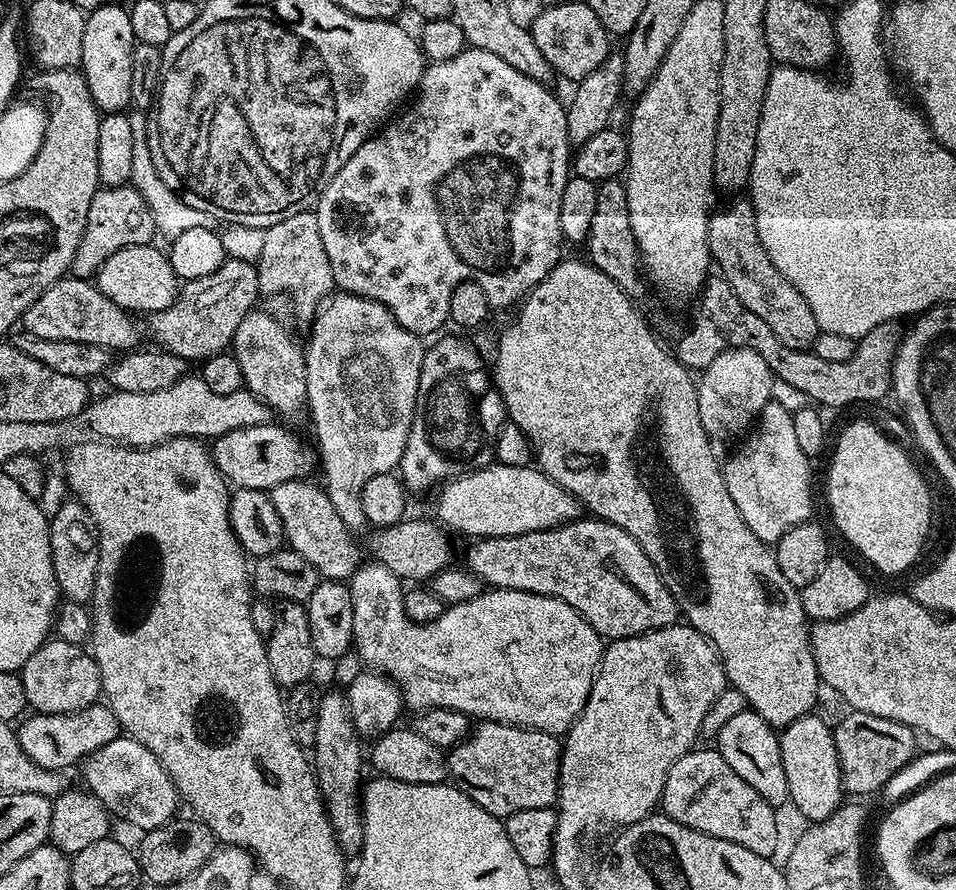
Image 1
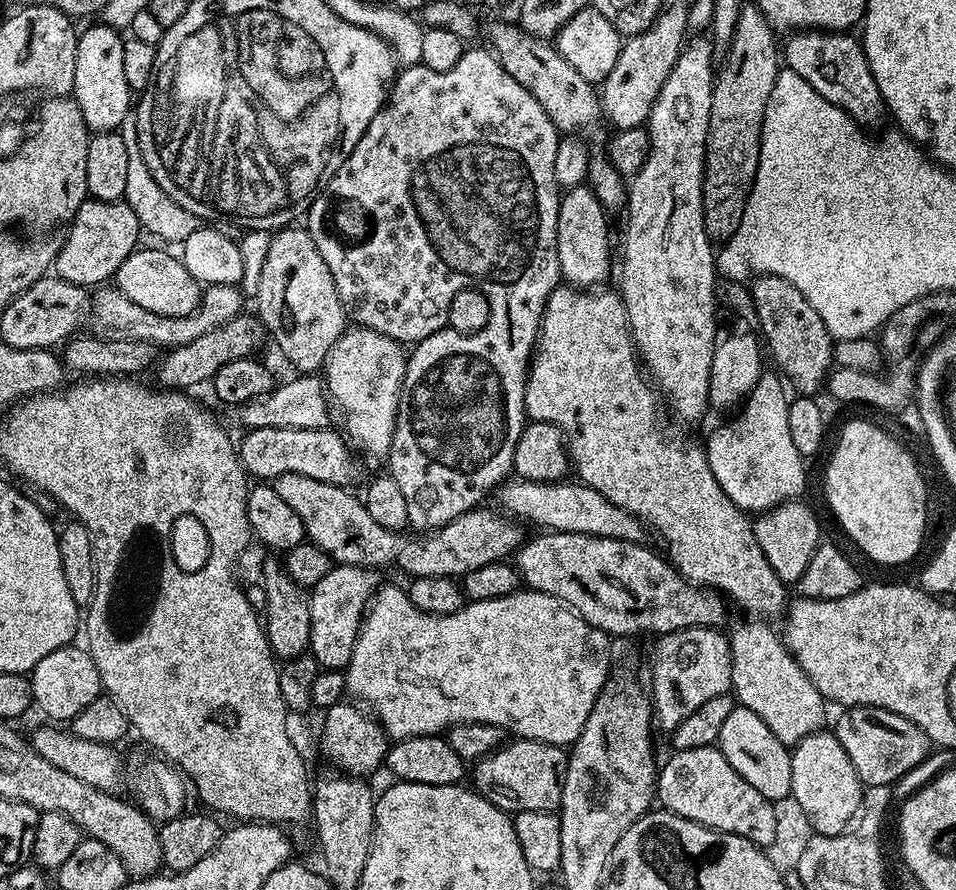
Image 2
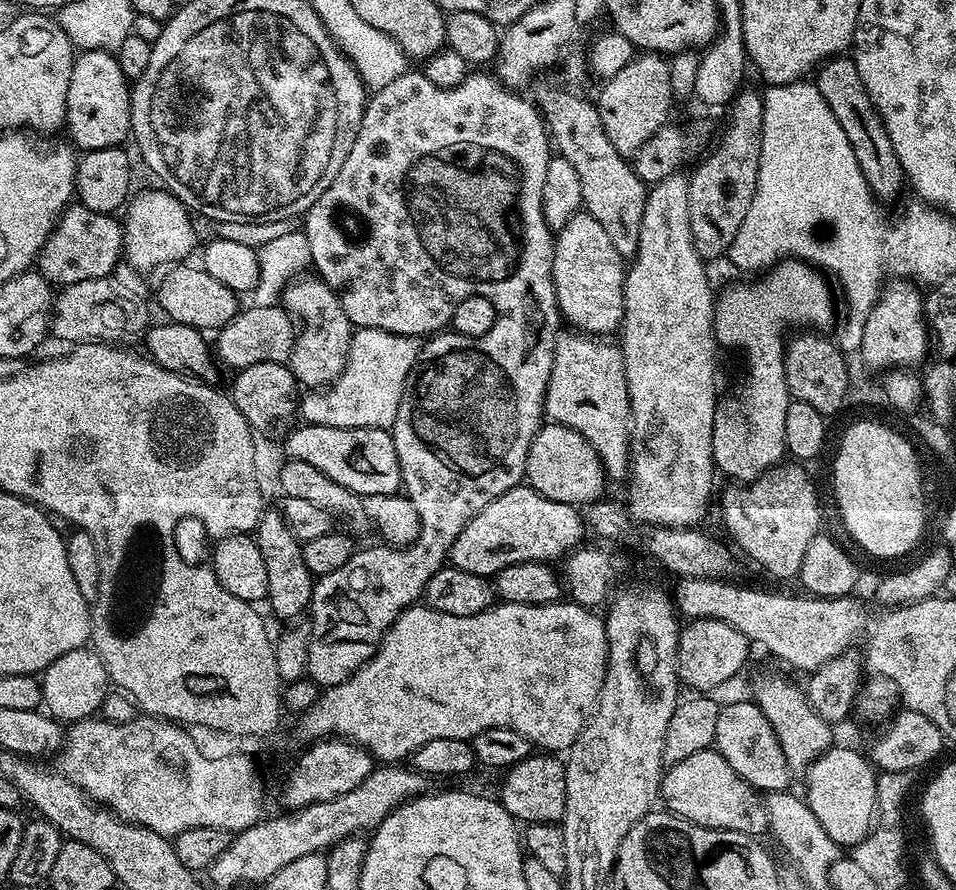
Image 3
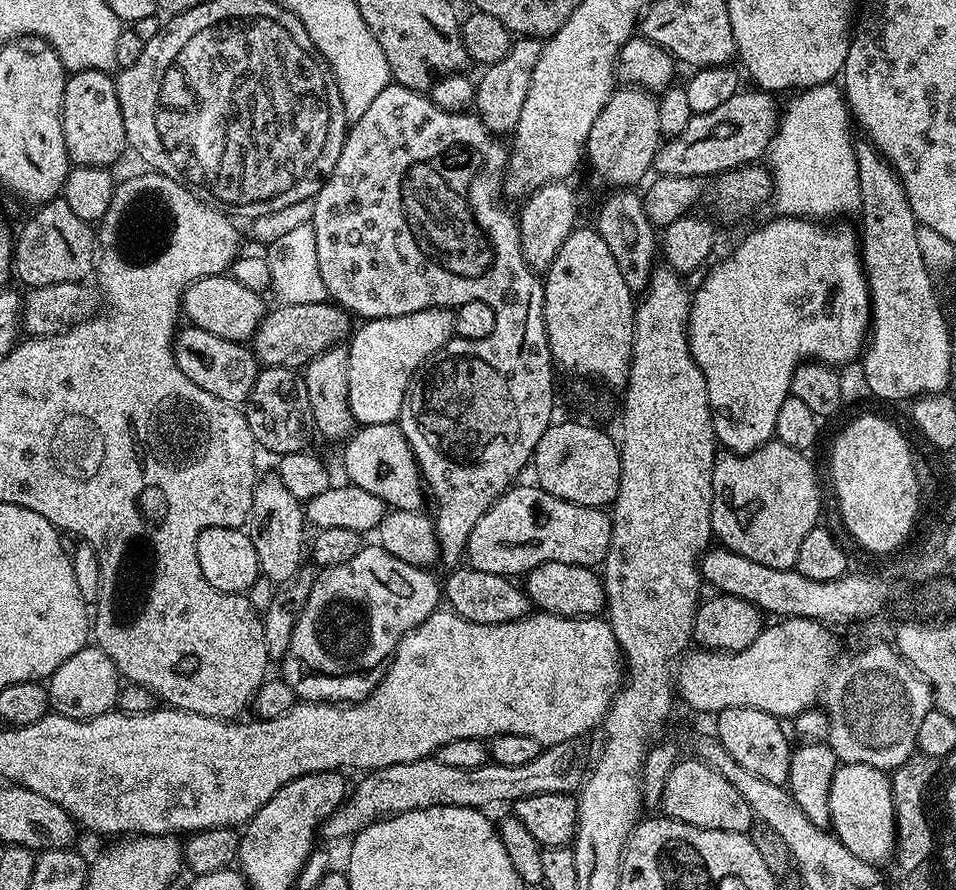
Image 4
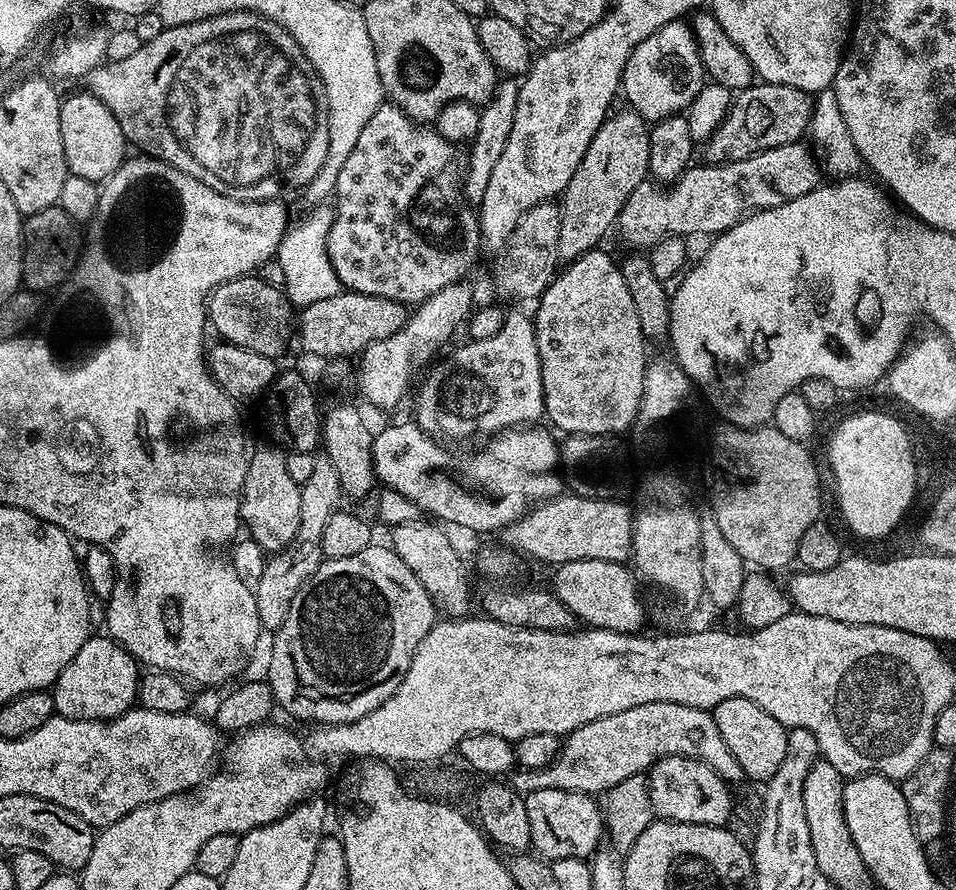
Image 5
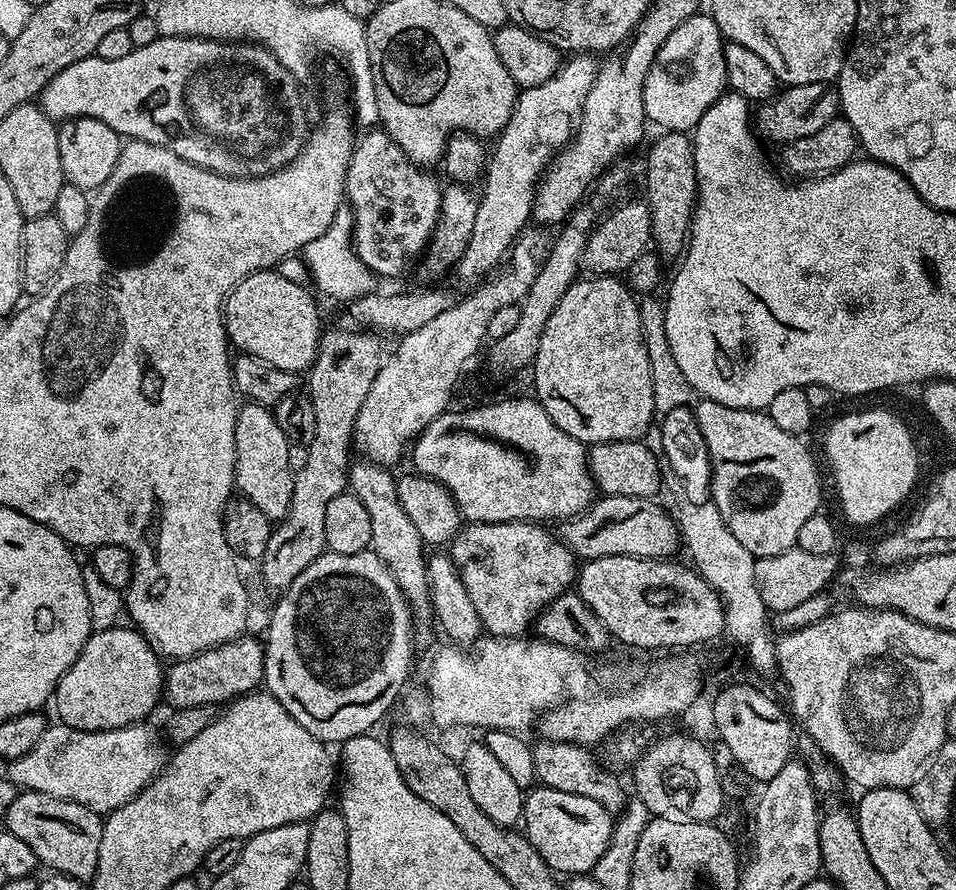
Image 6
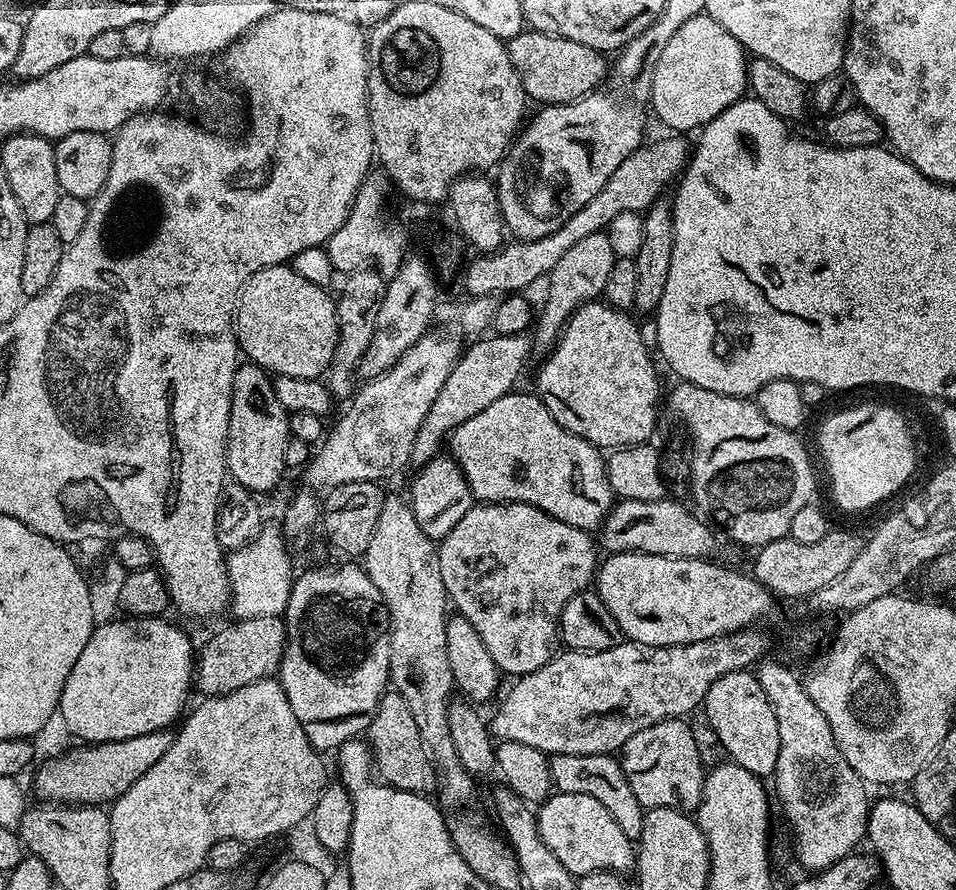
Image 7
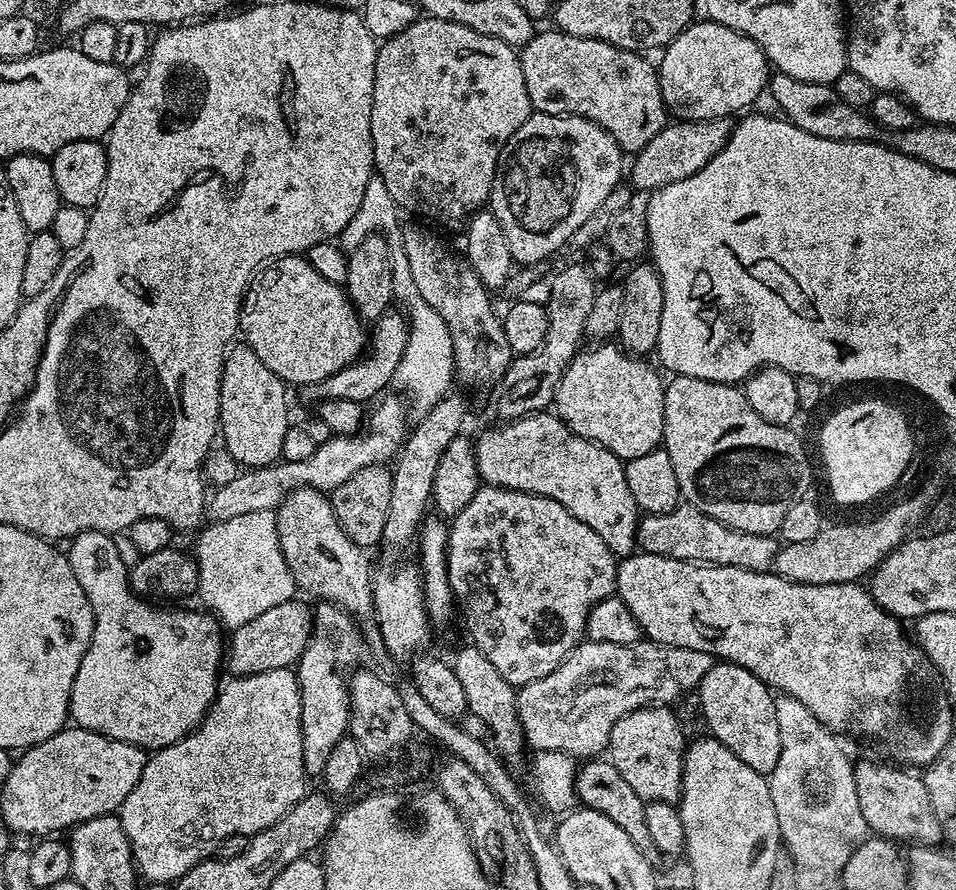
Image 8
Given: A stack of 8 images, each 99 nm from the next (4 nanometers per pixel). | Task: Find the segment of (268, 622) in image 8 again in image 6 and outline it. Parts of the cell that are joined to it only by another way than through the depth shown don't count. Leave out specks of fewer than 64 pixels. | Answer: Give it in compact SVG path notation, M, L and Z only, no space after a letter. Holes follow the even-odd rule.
M245 634L233 640L231 644L220 644L217 648L210 649L209 652L199 652L196 656L188 656L185 660L176 660L175 662L169 663L172 665L167 665L166 671L164 673L164 684L162 687L162 700L166 705L169 704L169 709L175 710L178 708L197 708L198 706L224 706L229 702L235 700L240 696L247 696L250 692L255 692L264 683L264 645L258 639L255 640L251 634Z

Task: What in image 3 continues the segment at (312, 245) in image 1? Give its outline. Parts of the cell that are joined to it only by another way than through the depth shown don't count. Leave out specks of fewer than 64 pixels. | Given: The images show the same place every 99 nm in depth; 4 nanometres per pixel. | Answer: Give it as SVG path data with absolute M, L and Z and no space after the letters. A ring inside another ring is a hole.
M304 274L286 285L282 293L282 307L298 325L296 341L286 361L297 385L308 390L327 388L344 372L354 331L350 318L346 318L346 310L342 310L338 293L325 280Z

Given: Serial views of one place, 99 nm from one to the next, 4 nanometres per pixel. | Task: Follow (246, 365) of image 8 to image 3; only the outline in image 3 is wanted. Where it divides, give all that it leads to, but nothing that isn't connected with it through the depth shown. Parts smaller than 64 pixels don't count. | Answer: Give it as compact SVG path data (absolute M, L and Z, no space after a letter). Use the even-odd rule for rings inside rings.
M265 510L260 513L260 521L254 533L254 539L266 562L267 581L269 583L266 604L272 607L274 615L280 622L287 622L303 617L309 611L312 602L312 585L314 577L306 570L306 562L302 562L302 544L290 530L284 520L283 511Z

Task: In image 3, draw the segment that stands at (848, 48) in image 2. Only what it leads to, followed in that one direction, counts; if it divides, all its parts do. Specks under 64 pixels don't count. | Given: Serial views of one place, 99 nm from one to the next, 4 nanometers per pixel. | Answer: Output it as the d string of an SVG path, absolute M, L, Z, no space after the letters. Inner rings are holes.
M841 54L824 61L815 69L814 83L822 98L826 98L834 118L838 118L838 126L846 130L850 150L854 150L854 158L858 158L862 178L866 178L872 195L881 202L894 199L903 188L906 188L904 171L898 162L898 154L894 154L894 142L890 142L890 134L886 134L886 126L874 102L870 94L866 94L866 86L862 86L858 66L852 61L851 55Z

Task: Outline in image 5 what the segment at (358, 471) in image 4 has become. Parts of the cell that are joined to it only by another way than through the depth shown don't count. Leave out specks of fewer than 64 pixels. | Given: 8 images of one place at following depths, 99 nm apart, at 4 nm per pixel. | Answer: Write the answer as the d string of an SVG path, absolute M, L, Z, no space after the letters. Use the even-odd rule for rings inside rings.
M415 422L392 424L381 432L377 431L372 437L372 461L376 479L384 488L392 488L398 494L406 494L406 498L410 498L410 502L418 505L423 513L431 514L445 525L457 524L468 532L497 531L496 533L499 533L509 528L515 520L520 519L529 508L561 495L558 440L555 440L546 429L540 427L517 426L497 431L489 439L493 440L481 452L466 457L452 472L452 456L440 445L443 443L439 439L423 432Z

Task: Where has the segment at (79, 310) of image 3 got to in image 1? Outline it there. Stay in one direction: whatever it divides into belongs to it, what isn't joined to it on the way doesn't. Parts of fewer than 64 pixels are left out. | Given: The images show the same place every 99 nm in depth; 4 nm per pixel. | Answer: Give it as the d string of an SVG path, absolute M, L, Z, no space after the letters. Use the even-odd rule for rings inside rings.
M225 259L224 265L214 270L214 274L183 281L174 303L166 310L158 310L147 317L148 328L156 335L160 343L157 345L163 351L181 356L185 362L203 362L231 345L242 318L254 311L256 300L260 299L256 265Z

